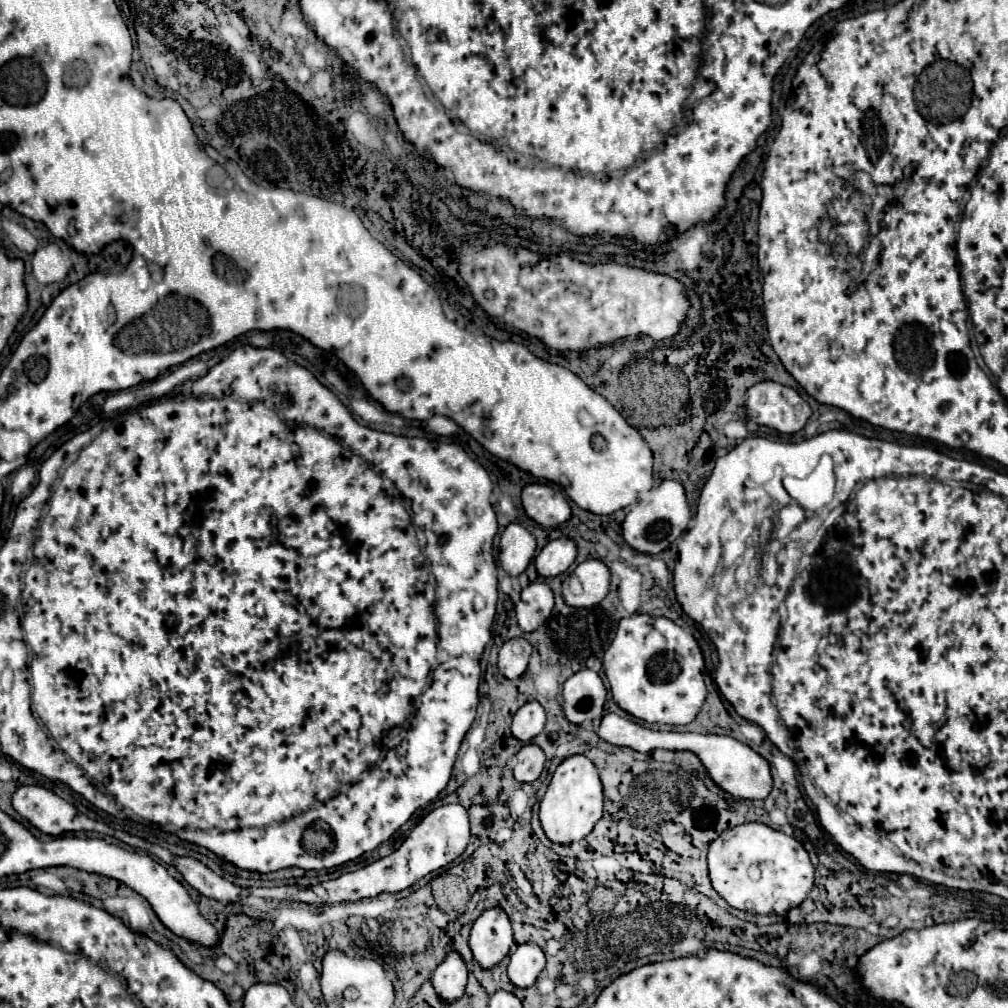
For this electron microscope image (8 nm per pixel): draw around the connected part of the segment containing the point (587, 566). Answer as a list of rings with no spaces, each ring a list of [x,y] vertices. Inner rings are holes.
[[[598,559],[580,563],[562,583],[562,597],[570,607],[598,605],[610,587],[610,571]]]

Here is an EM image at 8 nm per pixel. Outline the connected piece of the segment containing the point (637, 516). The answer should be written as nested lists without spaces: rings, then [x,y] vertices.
[[[662,481],[656,489],[650,491],[646,499],[630,507],[622,523],[622,535],[632,549],[656,555],[668,549],[670,543],[676,541],[686,531],[688,523],[690,523],[690,509],[684,495],[684,487],[678,481]]]

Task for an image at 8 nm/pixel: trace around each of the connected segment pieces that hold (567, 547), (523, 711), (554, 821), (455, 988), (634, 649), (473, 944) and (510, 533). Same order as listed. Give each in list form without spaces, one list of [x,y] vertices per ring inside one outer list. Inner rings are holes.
[[[570,539],[550,541],[536,557],[536,571],[542,577],[556,577],[568,571],[576,559],[576,545]]]
[[[530,701],[522,705],[514,719],[512,719],[512,735],[524,743],[532,741],[538,733],[542,733],[546,723],[546,713],[544,707],[538,701]]]
[[[572,755],[556,767],[548,791],[540,801],[542,829],[552,843],[568,845],[572,841],[580,841],[600,821],[602,803],[604,803],[604,795],[596,765],[586,755]]]
[[[450,951],[432,973],[432,985],[444,1001],[454,1001],[464,995],[466,975],[468,971],[462,955],[458,951]]]
[[[634,613],[620,621],[618,633],[604,655],[604,671],[608,683],[612,685],[612,697],[620,709],[646,721],[646,723],[666,723],[666,725],[686,725],[694,721],[704,699],[704,657],[696,639],[666,617],[652,617],[644,613]]]
[[[492,907],[486,909],[472,927],[470,933],[470,949],[474,953],[474,959],[484,967],[490,969],[496,963],[500,963],[510,947],[512,947],[512,925],[504,909]]]
[[[510,523],[500,539],[500,565],[508,575],[520,575],[536,551],[536,539],[522,525]]]

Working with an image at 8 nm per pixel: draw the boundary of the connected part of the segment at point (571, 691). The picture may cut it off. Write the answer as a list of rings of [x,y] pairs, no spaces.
[[[580,669],[564,683],[564,715],[570,723],[582,725],[602,717],[606,687],[592,669]]]

